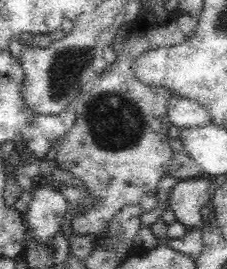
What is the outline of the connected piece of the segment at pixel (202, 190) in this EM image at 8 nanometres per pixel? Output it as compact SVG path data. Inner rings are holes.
M194 177L181 180L170 192L169 211L188 228L202 228L206 221L200 209L211 204L210 197L207 179Z

